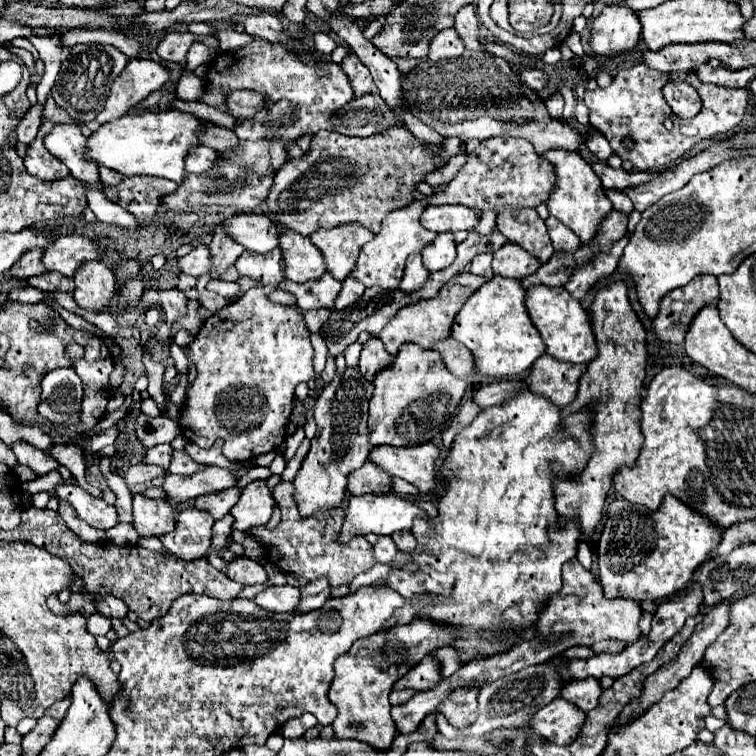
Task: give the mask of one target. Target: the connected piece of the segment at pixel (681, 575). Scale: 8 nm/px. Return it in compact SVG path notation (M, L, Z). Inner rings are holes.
M667 495L661 503L661 507L653 513L639 511L635 505L631 505L625 499L615 499L607 507L605 527L597 545L597 557L599 557L599 581L603 585L603 591L607 597L629 597L633 601L659 601L665 597L671 597L679 589L687 587L687 581L691 579L695 567L699 567L711 551L719 545L721 533L703 517L703 513L695 513L695 509L687 509L683 501L677 497Z

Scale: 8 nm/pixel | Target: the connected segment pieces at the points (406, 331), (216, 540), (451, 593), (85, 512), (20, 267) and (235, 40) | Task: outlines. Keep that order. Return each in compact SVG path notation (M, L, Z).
M463 271L463 273L457 273L447 285L443 285L443 289L439 289L437 297L433 299L423 299L423 301L417 301L415 305L409 305L405 309L401 309L387 325L383 331L377 333L377 337L385 343L387 351L391 355L397 355L399 347L403 343L417 343L419 347L423 349L433 349L435 347L435 341L443 341L443 339L449 339L451 337L451 325L459 313L459 309L463 307L463 303L485 283L487 279L485 277L479 277L479 275L473 275L469 271Z
M227 513L223 519L215 521L213 525L213 541L211 541L211 549L213 551L223 551L227 547L227 537L231 535L231 529L233 529L233 521L231 519L231 513Z
M517 391L517 393L511 393L501 405L495 405L495 407L489 407L489 409L483 409L475 421L471 425L467 425L453 441L451 449L449 449L449 455L445 457L443 465L441 465L441 483L443 483L443 495L439 497L439 503L437 503L437 511L439 515L435 519L419 519L415 521L413 525L413 535L417 539L417 547L411 555L411 561L403 567L403 569L393 569L389 573L387 579L383 581L377 581L375 585L389 585L391 589L399 591L403 597L411 597L413 593L435 593L435 595L443 595L443 603L439 605L433 605L433 607L419 607L419 605L407 605L403 607L401 611L397 611L397 615L393 615L383 627L393 627L393 625L399 625L399 623L411 623L415 617L431 617L431 619L437 619L441 623L453 623L453 625L459 625L463 631L461 631L461 637L457 639L455 647L463 651L463 661L471 661L471 659L481 659L481 657L489 657L489 655L495 655L495 653L501 653L501 651L507 651L511 645L507 643L489 643L485 639L479 637L479 631L483 629L521 629L521 627L527 627L527 625L535 625L537 623L537 613L539 609L545 605L545 601L557 593L561 589L561 565L565 561L569 561L571 557L575 557L577 553L577 543L579 543L579 537L581 537L581 529L579 529L579 521L575 519L567 519L563 521L563 517L557 517L557 509L555 509L555 481L559 479L575 479L579 477L579 473L585 469L587 461L591 459L593 455L593 437L589 435L591 433L591 425L593 425L593 407L587 405L583 407L583 411L579 413L571 413L567 417L561 415L561 407L555 407L555 403L551 403L549 399L541 397L541 395L535 395L531 391Z
M59 483L55 487L55 497L61 501L69 501L71 507L77 511L77 517L87 521L91 527L111 529L115 523L119 523L119 517L117 517L117 511L113 505L105 503L103 499L91 497L79 485Z
M31 249L31 253L23 253L23 257L15 261L15 265L9 271L15 279L29 279L33 275L43 273L45 267L41 265L41 249Z
M219 29L217 31L217 35L215 35L217 39L219 39L219 49L221 51L235 51L235 49L239 49L239 47L243 47L243 45L249 45L249 41L251 39L257 39L257 37L249 37L249 33L237 33L235 29Z

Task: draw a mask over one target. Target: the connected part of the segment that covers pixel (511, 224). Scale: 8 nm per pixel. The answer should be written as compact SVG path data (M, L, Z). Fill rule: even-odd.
M503 209L503 213L497 215L497 225L507 241L521 245L541 263L553 255L545 221L535 209L519 209L519 213L507 213L507 209Z

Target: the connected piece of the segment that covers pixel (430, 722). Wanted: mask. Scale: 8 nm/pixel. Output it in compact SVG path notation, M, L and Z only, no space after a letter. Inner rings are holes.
M439 711L429 713L429 715L423 719L423 723L419 725L417 731L407 733L407 735L399 735L399 737L403 737L407 743L415 743L415 741L431 741L431 737L435 737L435 733L439 733L439 729L437 729L437 715L439 715Z

